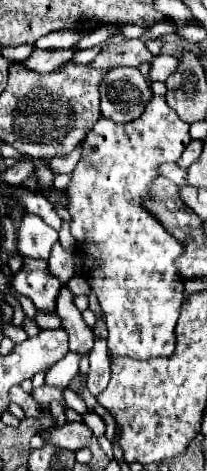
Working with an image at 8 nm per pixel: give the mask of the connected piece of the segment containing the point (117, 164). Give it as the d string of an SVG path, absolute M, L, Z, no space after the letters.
M157 95L149 101L139 119L131 123L115 123L101 117L83 141L81 159L67 187L67 211L73 217L71 233L77 243L77 253L93 255L103 263L99 269L89 273L87 283L95 291L99 305L107 315L107 349L111 357L123 355L131 359L151 359L169 357L175 351L175 325L183 303L183 279L179 277L173 261L183 253L183 245L143 209L143 197L147 195L147 185L159 175L157 167L169 161L175 163L189 141L189 123L177 119L177 115L169 111L165 97Z

